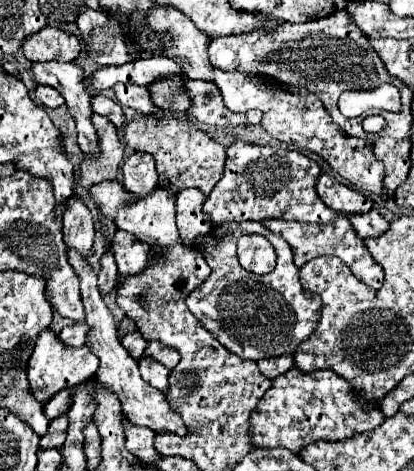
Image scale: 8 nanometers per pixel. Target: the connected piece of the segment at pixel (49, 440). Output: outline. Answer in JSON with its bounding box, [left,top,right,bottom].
[39,415,67,449]

